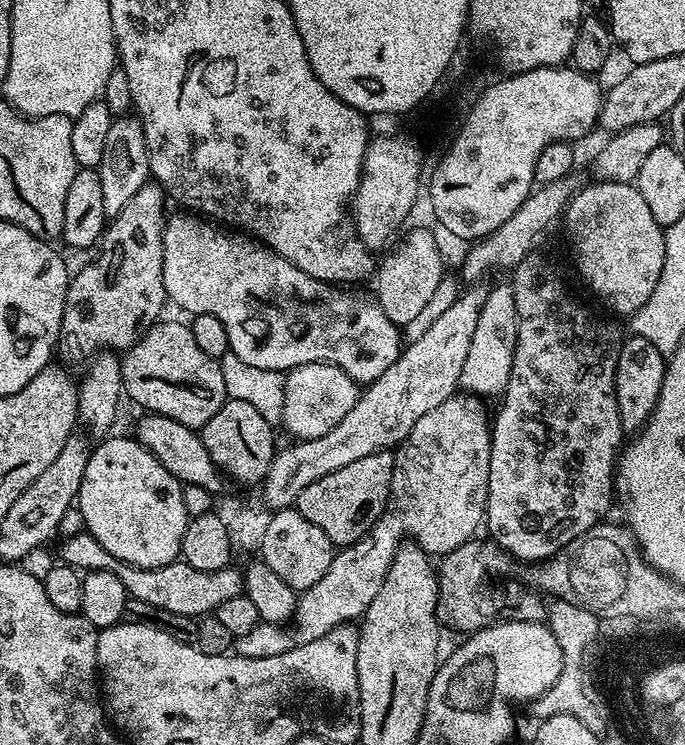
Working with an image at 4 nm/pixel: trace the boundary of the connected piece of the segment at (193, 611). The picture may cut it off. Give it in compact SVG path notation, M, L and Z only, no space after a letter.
M87 530L76 536L63 537L64 545L60 548L59 559L81 573L106 570L118 574L122 578L122 586L126 586L129 597L138 602L150 602L150 606L158 606L158 610L170 610L170 614L186 614L193 618L203 618L215 613L222 602L230 602L230 598L238 598L244 587L244 574L239 567L229 566L222 570L203 572L194 570L194 566L183 562L167 564L158 568L135 568L116 560Z

